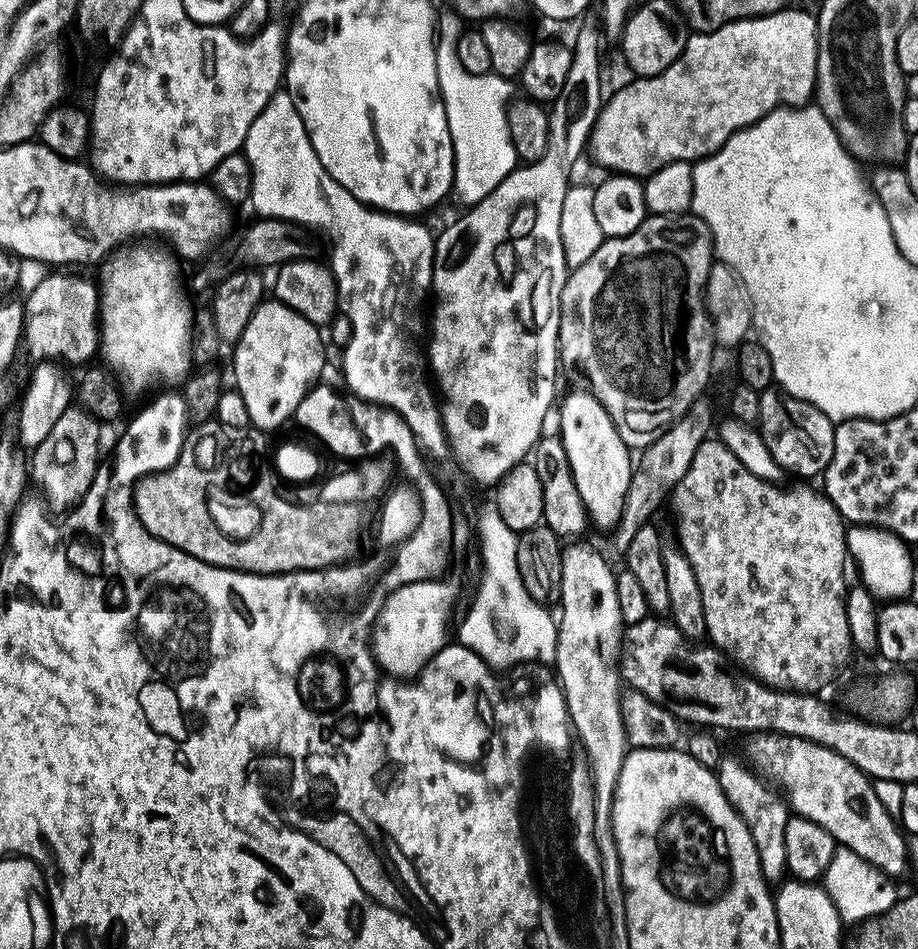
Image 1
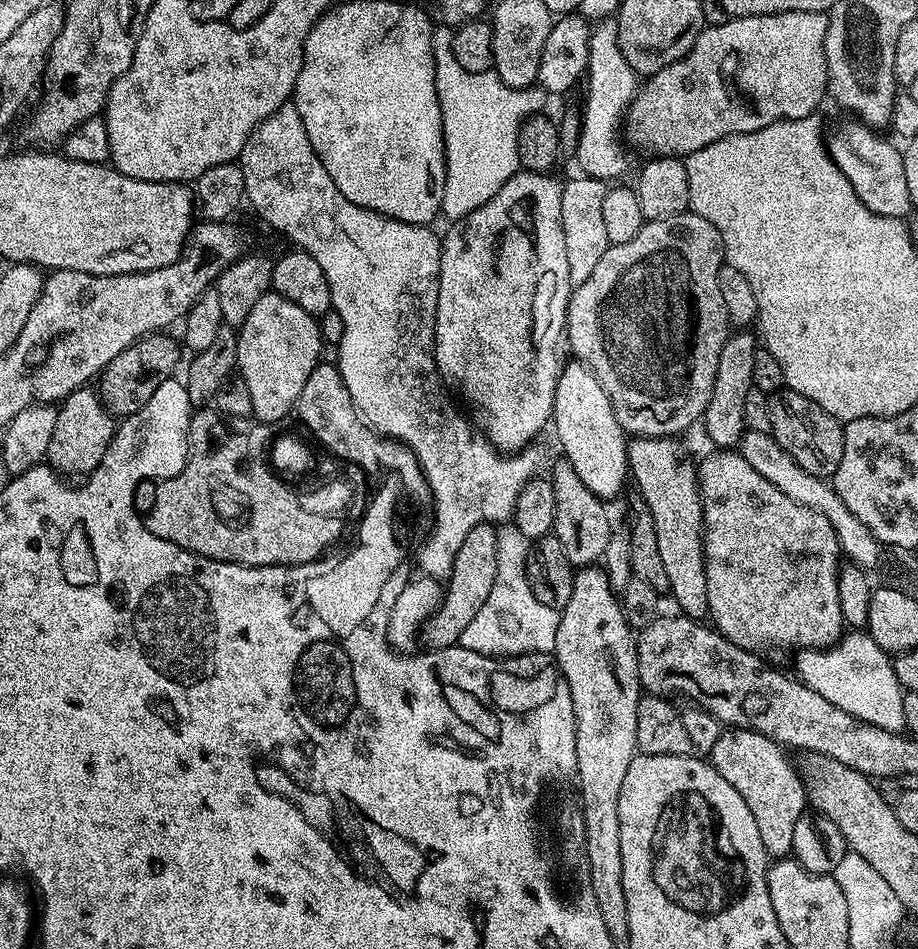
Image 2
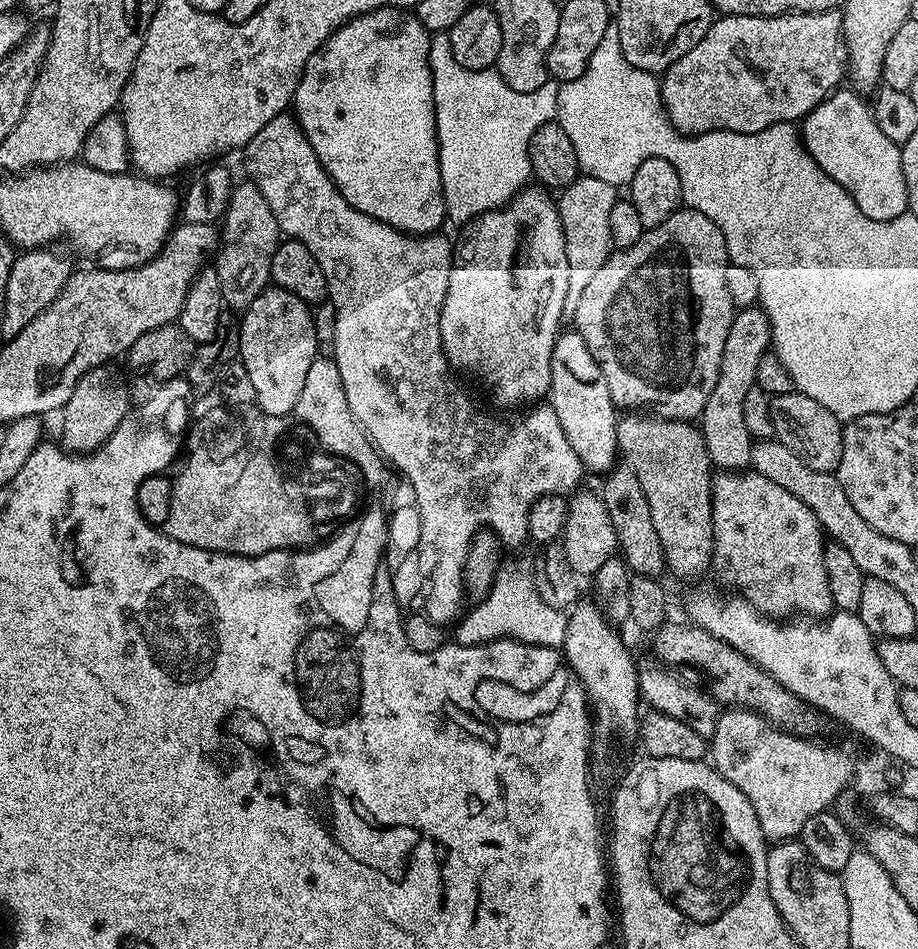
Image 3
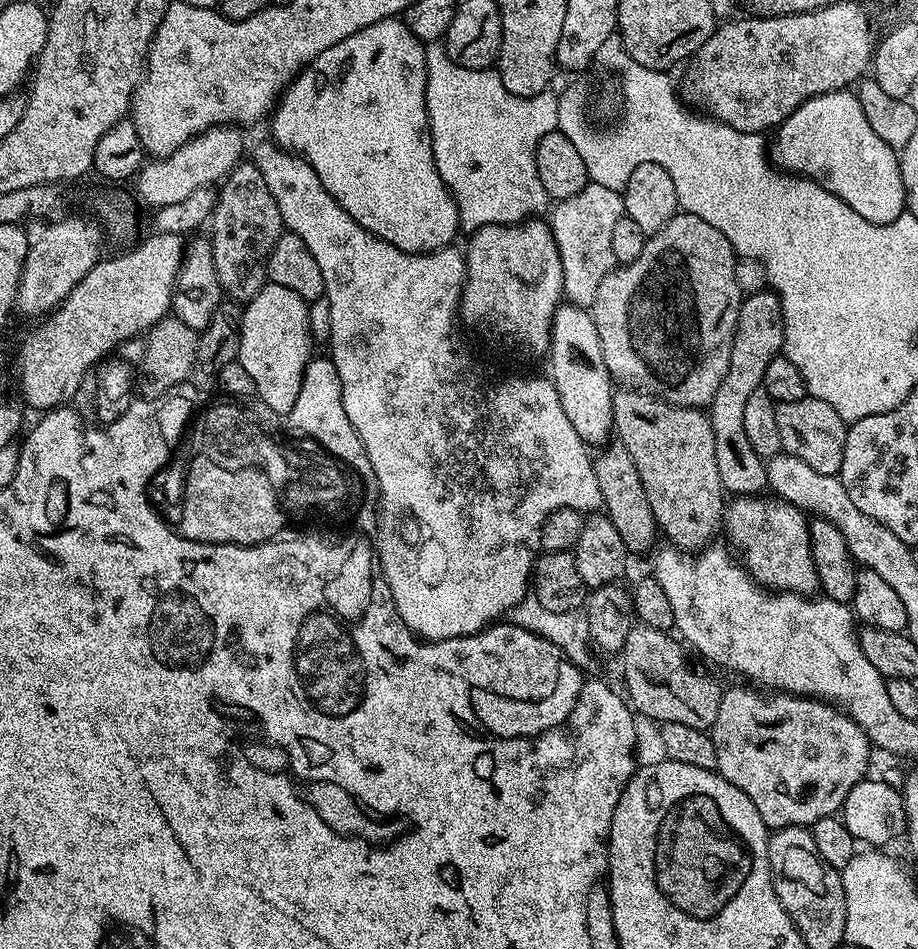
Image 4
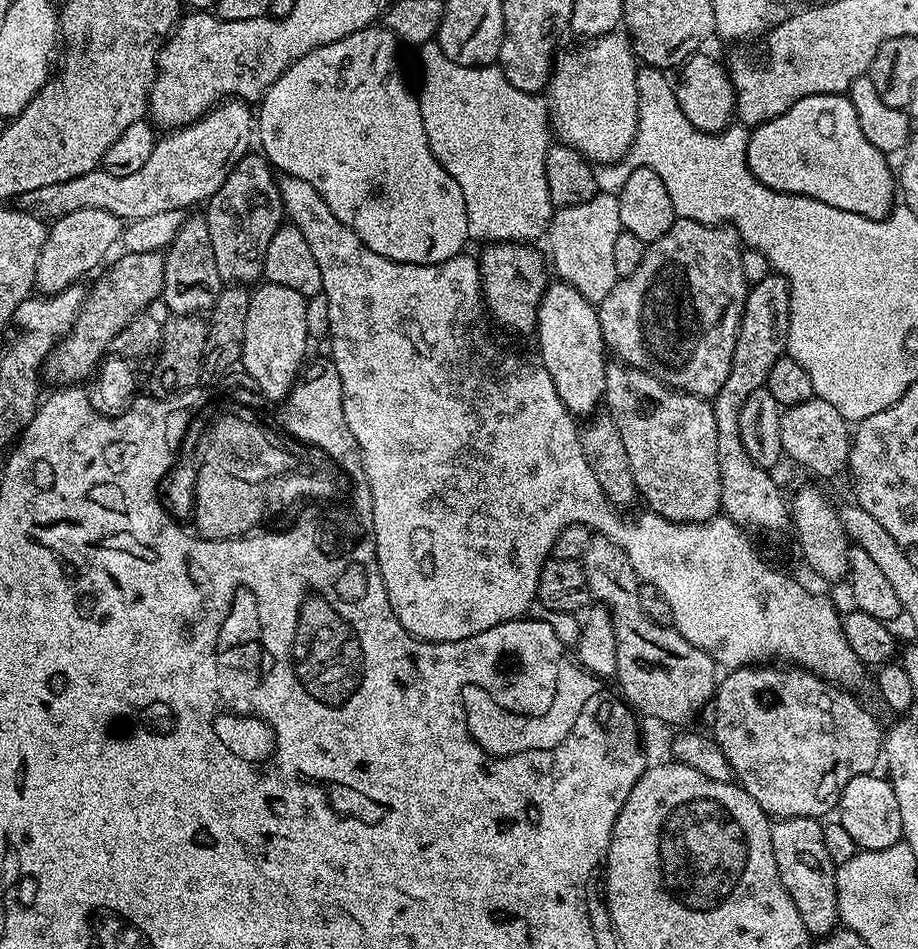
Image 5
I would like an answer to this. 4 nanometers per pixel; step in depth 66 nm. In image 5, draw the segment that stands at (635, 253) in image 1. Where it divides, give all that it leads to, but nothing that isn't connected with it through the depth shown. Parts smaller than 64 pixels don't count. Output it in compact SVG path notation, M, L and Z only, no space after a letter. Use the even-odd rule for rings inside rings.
M678 218L670 226L667 234L645 247L644 257L642 263L638 265L638 270L634 270L634 274L618 279L616 285L606 295L605 300L598 305L600 325L602 326L607 351L611 355L613 352L616 355L613 357L617 361L629 364L631 368L641 368L643 372L649 372L651 376L657 376L662 383L677 388L679 392L689 392L695 396L711 398L716 395L718 390L722 390L722 382L726 382L726 374L730 374L736 335L740 329L740 319L744 313L744 303L748 297L749 287L747 278L742 274L742 241L735 228Z

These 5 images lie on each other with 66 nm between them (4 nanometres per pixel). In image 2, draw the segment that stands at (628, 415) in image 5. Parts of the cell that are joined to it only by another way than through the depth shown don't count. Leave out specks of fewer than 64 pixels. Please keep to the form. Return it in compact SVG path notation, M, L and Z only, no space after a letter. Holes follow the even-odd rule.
M641 436L628 440L628 470L631 479L636 479L644 495L643 507L652 513L654 530L658 534L658 551L662 566L666 569L668 592L676 599L683 615L691 620L703 621L708 616L708 595L706 594L706 566L704 565L704 507L700 501L700 482L695 463L684 457L681 441L666 436Z

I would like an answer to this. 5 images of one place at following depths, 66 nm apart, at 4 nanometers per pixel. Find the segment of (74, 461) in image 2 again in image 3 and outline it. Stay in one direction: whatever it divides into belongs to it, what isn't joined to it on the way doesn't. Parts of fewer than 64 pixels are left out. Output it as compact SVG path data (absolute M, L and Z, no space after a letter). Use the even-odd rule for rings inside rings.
M111 367L91 368L82 378L78 378L78 386L74 386L74 394L70 394L70 402L62 409L64 421L60 424L59 443L65 452L87 454L96 452L118 430L118 426L130 411L130 392L123 383L116 384L112 377Z

